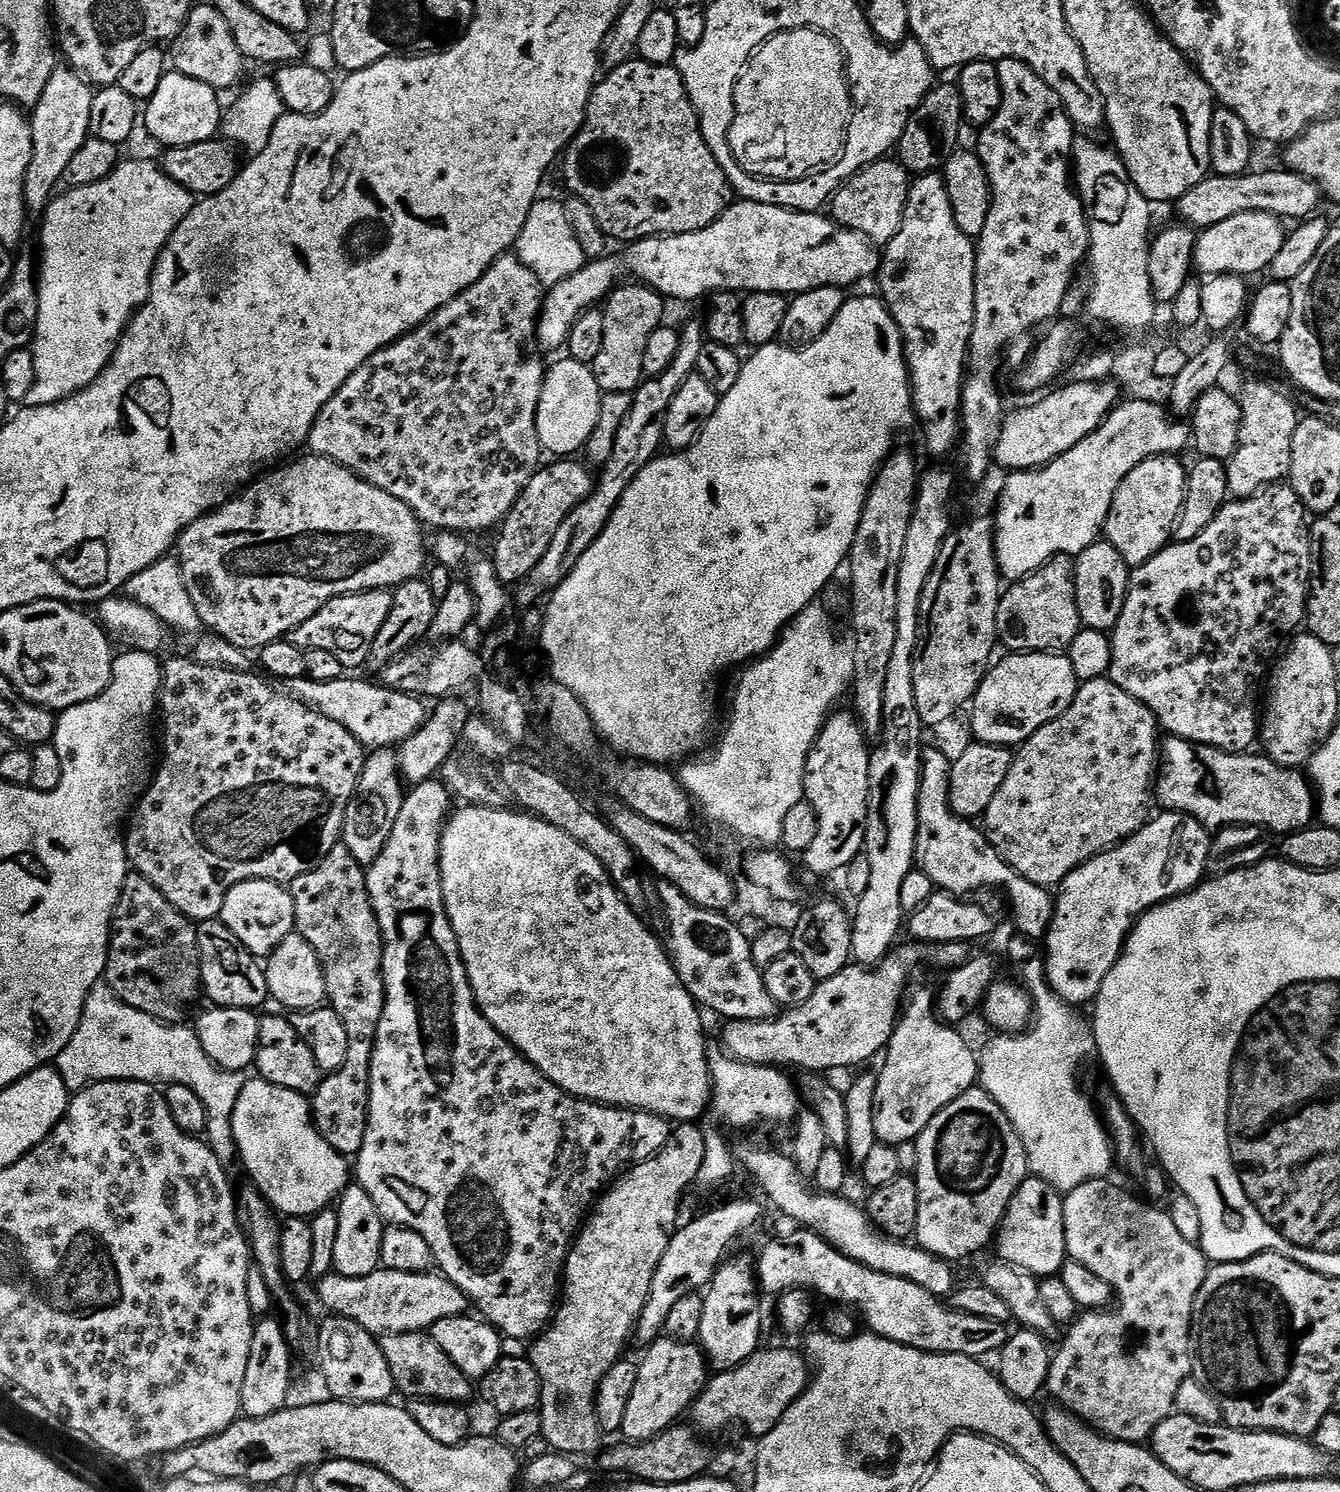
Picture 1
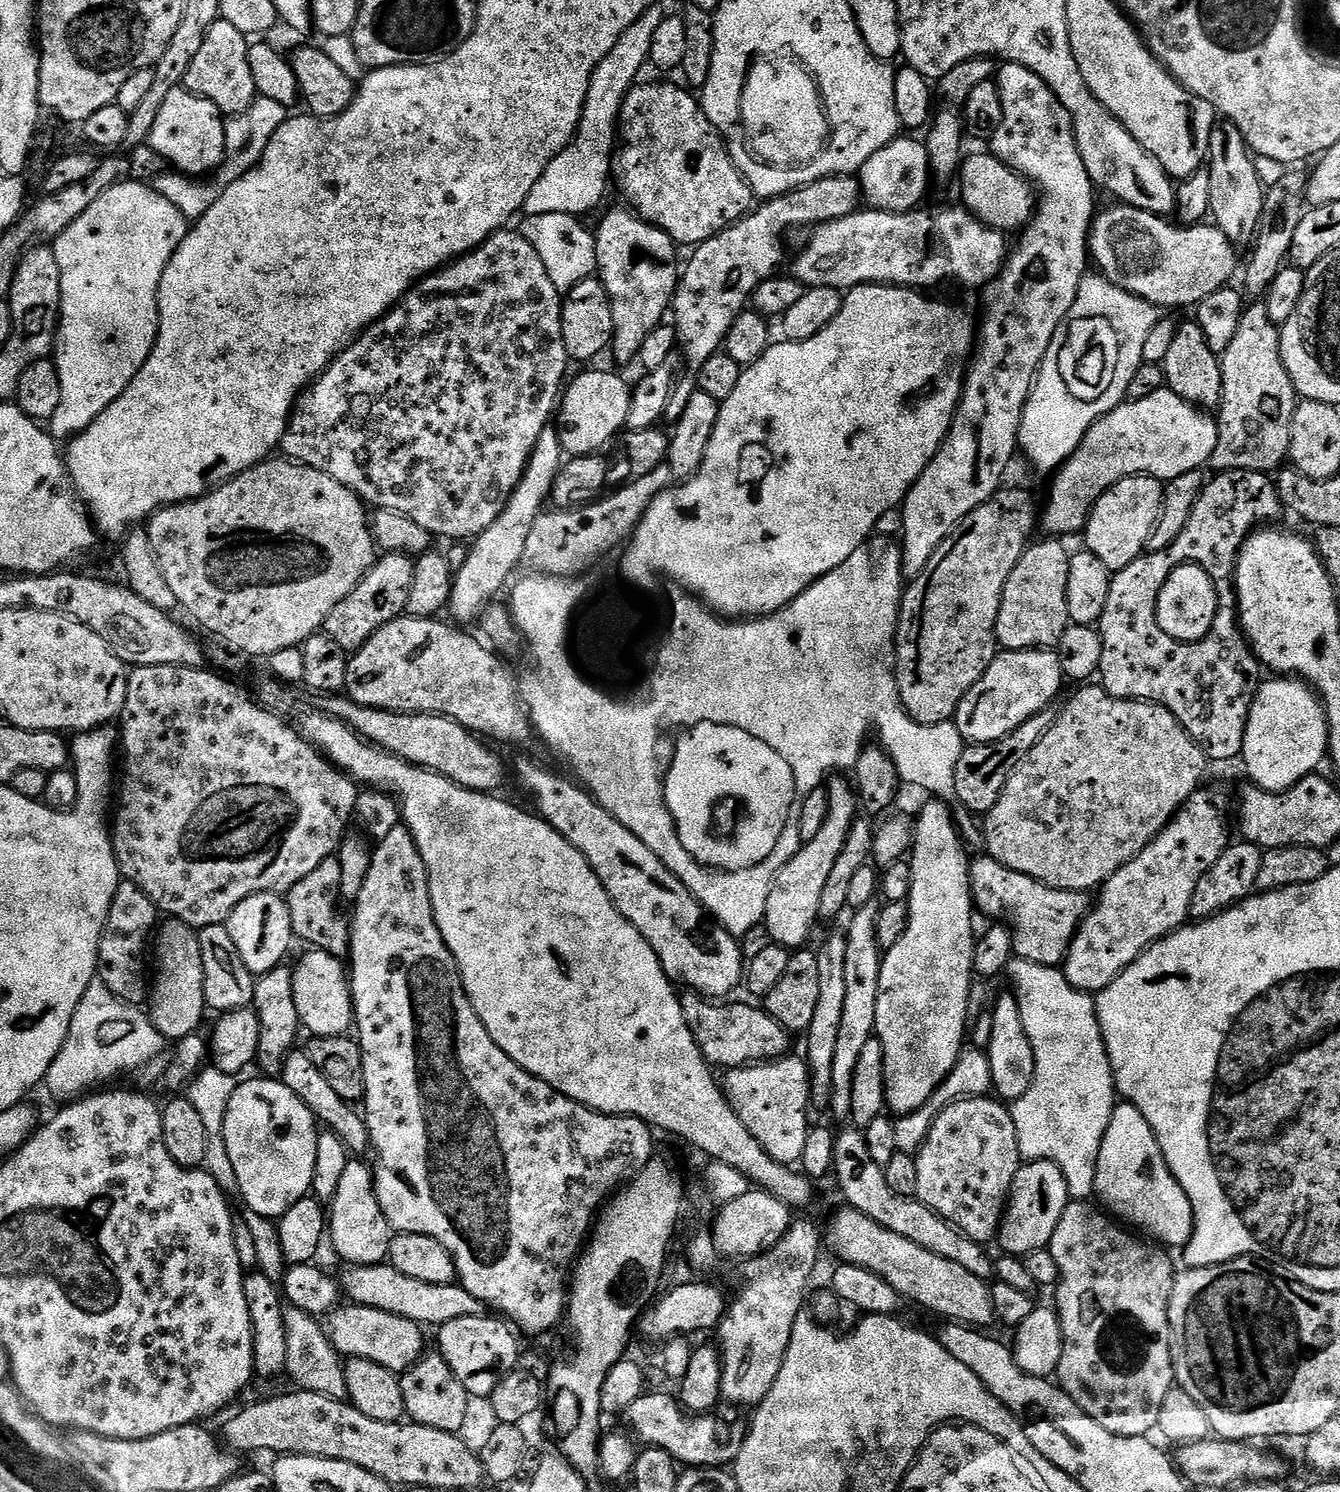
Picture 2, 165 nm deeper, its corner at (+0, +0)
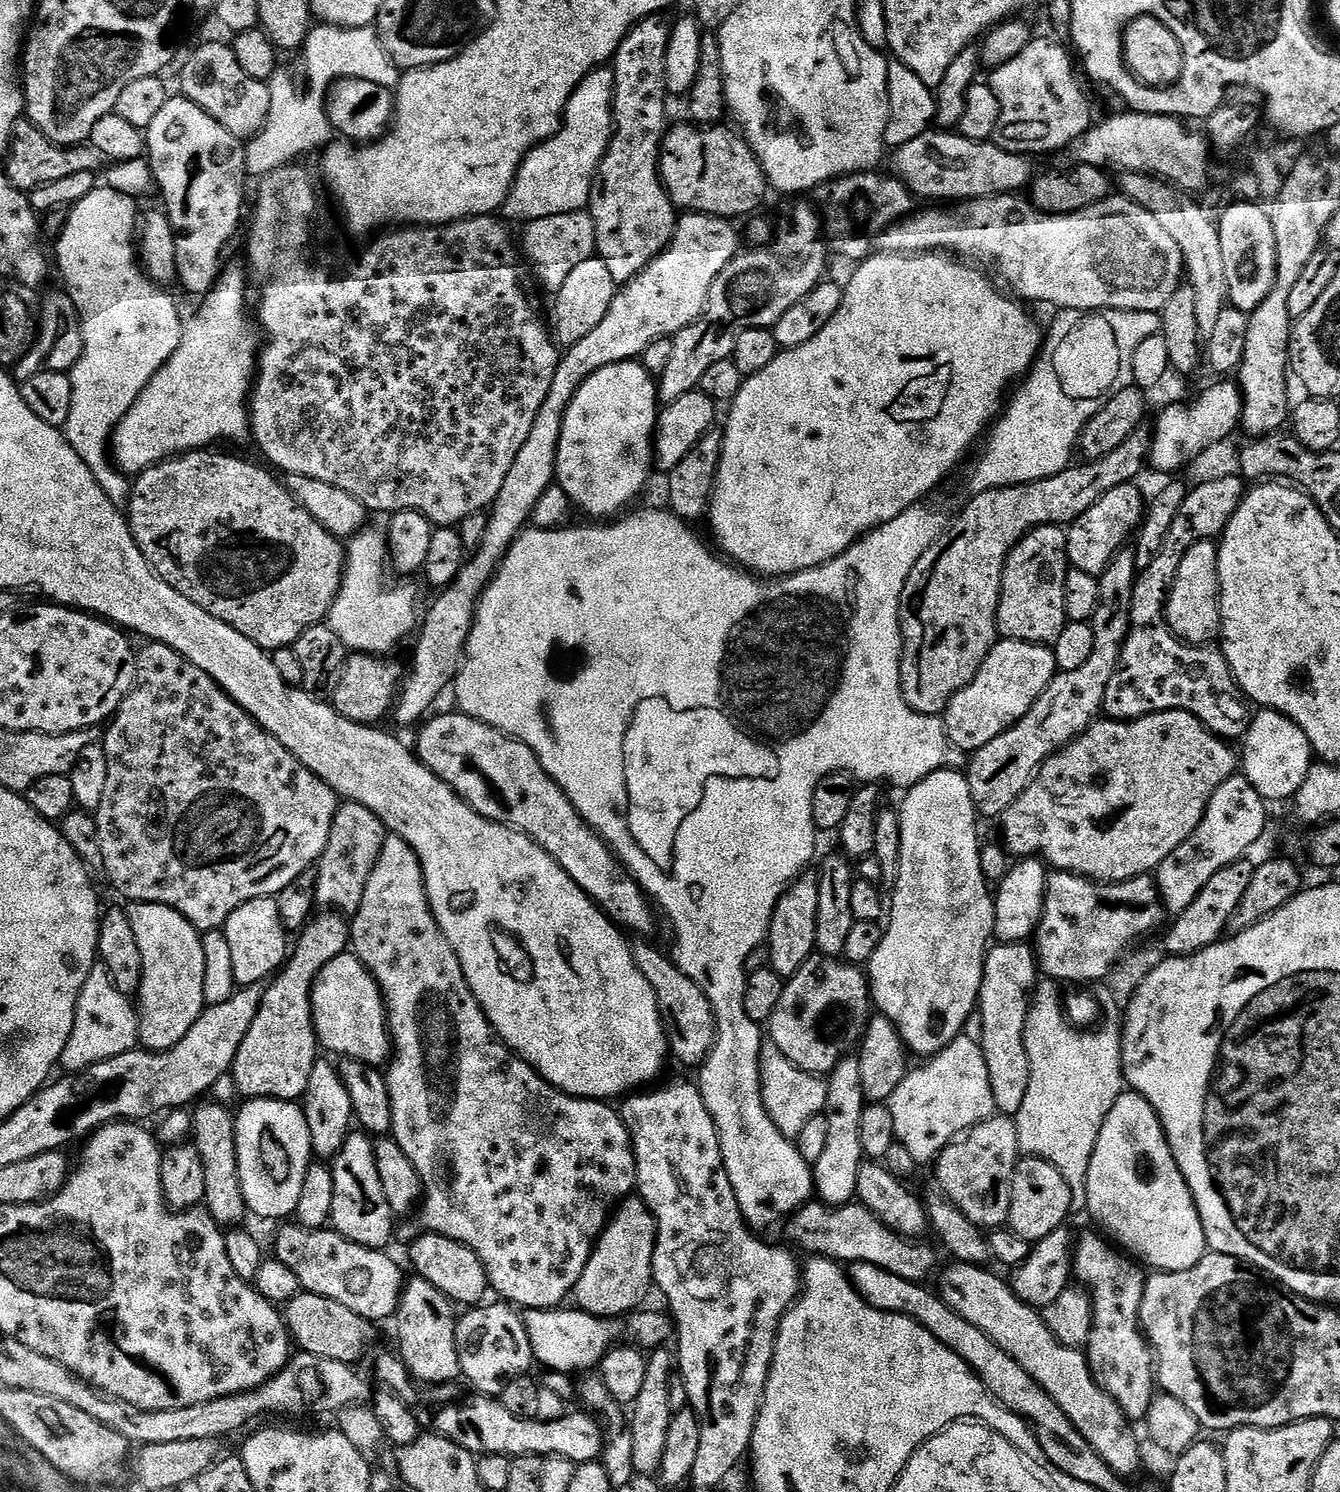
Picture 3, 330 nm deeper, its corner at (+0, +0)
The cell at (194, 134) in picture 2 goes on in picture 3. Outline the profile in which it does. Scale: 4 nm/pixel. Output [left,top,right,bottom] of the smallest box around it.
[146,94,246,298]

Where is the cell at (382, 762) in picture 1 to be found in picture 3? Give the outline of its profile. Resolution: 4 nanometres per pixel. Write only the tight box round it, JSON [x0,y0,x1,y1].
[230,910,351,1102]

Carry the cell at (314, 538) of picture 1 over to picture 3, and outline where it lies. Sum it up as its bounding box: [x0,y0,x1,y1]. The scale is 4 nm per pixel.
[126,450,345,649]

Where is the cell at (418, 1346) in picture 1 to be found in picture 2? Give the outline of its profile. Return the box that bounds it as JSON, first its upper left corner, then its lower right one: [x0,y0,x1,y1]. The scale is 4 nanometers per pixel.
[326,1302,426,1374]

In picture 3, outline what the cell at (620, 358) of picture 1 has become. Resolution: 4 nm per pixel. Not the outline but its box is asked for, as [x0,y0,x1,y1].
[590,14,678,286]

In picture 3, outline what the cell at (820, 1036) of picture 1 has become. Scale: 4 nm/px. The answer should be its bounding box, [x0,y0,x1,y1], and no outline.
[632,942,716,1070]

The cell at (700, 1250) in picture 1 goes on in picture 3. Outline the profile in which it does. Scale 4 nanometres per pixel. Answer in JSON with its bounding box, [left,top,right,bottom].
[787,1202,937,1282]

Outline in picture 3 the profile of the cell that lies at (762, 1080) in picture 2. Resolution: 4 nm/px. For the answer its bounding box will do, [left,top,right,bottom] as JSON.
[760,1042,827,1138]

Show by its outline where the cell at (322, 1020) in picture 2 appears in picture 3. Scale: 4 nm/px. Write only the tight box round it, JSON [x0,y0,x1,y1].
[312,950,394,1066]

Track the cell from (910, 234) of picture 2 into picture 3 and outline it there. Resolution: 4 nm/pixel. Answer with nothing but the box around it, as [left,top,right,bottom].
[878,194,1185,312]

